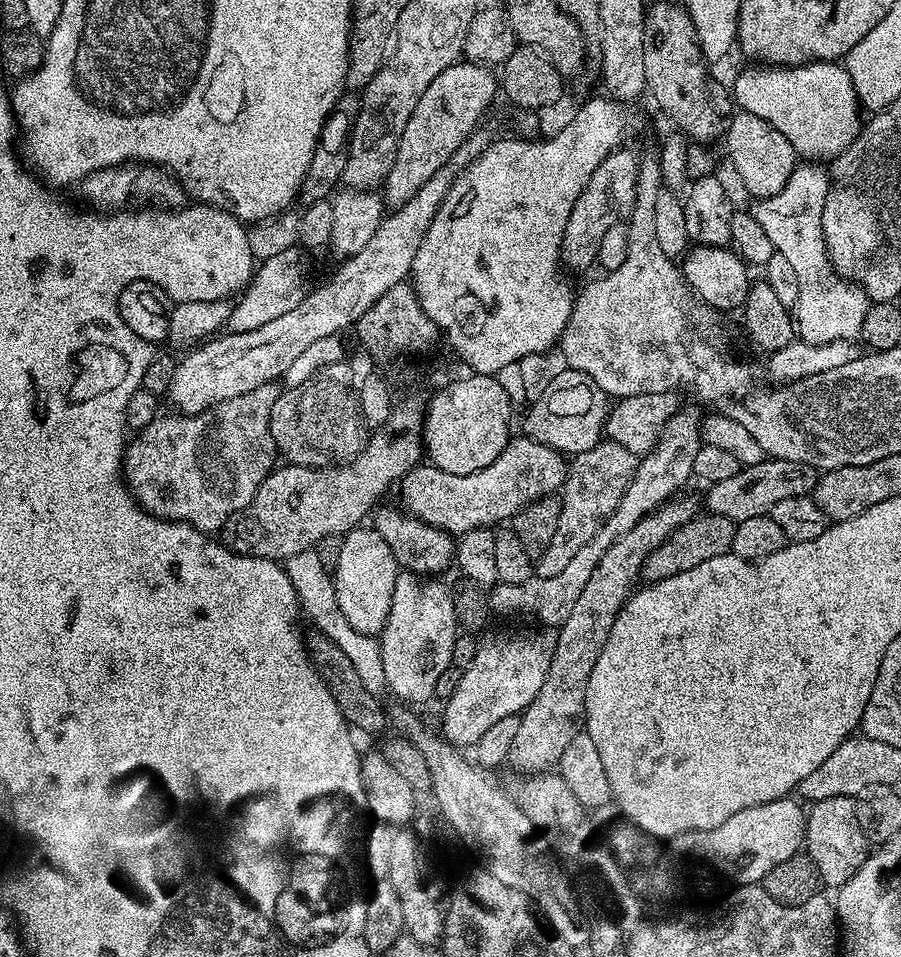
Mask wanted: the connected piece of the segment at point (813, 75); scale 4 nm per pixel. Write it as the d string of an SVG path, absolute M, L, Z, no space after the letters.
M816 61L791 66L750 66L734 80L732 97L735 105L744 112L755 114L774 126L795 149L799 157L808 160L833 160L840 156L856 140L862 127L862 106L850 81L848 69L835 61Z

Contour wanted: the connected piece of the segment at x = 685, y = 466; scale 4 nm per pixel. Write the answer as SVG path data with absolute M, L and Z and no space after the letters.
M677 411L671 416L662 429L662 439L658 447L651 454L645 455L639 461L636 476L630 482L626 494L622 494L622 502L608 516L608 519L600 525L590 539L578 550L574 550L574 558L566 562L566 566L560 573L554 574L554 578L542 578L533 575L532 579L517 584L497 583L490 592L490 608L493 613L501 612L504 616L533 616L541 620L544 626L559 626L564 619L574 610L574 602L582 595L582 589L594 574L594 566L606 554L606 550L626 530L630 530L636 523L660 505L671 500L673 495L681 491L680 488L687 480L693 479L692 467L694 466L694 454L698 454L702 443L700 438L701 413Z

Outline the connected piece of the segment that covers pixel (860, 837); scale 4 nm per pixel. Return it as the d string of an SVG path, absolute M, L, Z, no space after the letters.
M851 796L822 798L815 801L806 812L806 854L815 862L825 885L846 883L863 866L870 854L868 839L858 826L857 801Z

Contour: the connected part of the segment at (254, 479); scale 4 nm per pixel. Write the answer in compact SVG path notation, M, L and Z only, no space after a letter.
M275 383L263 384L258 386L258 390L250 390L250 394L214 404L207 412L200 412L197 416L161 415L150 422L150 426L139 429L133 435L136 437L133 440L131 437L125 447L122 461L122 476L128 491L136 497L136 503L151 516L192 524L200 532L216 534L220 527L223 529L230 518L252 501L258 486L262 486L277 463L276 443L268 432L270 410L281 393L281 389L276 387Z

